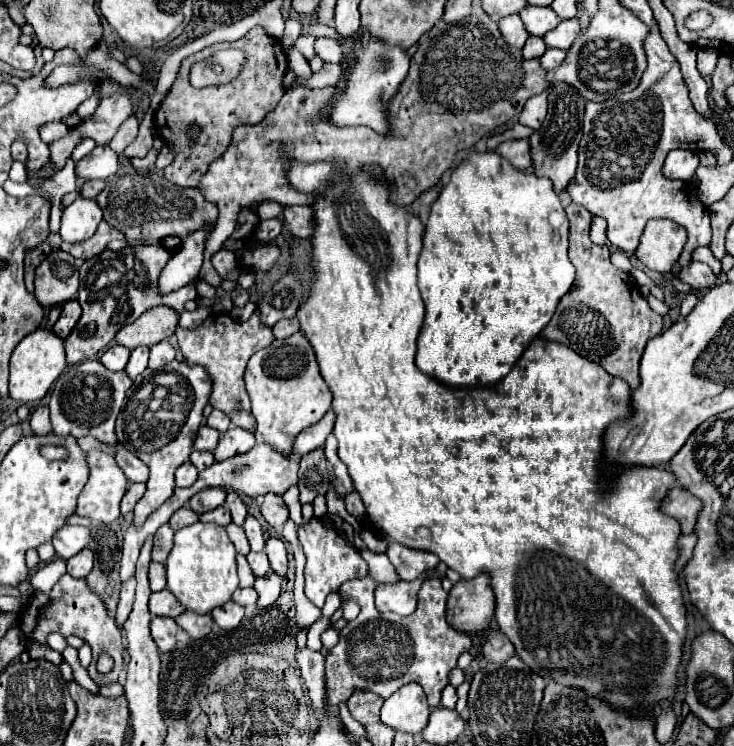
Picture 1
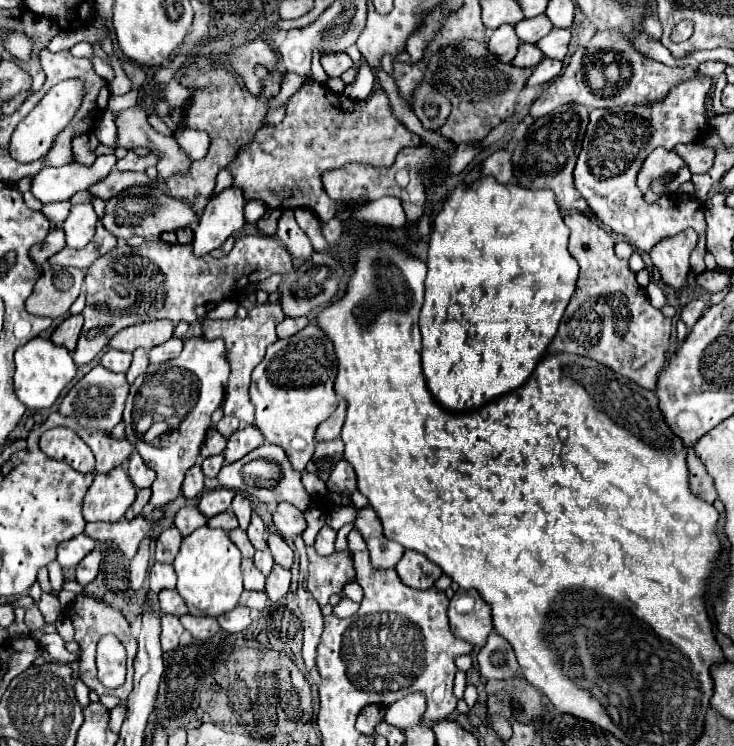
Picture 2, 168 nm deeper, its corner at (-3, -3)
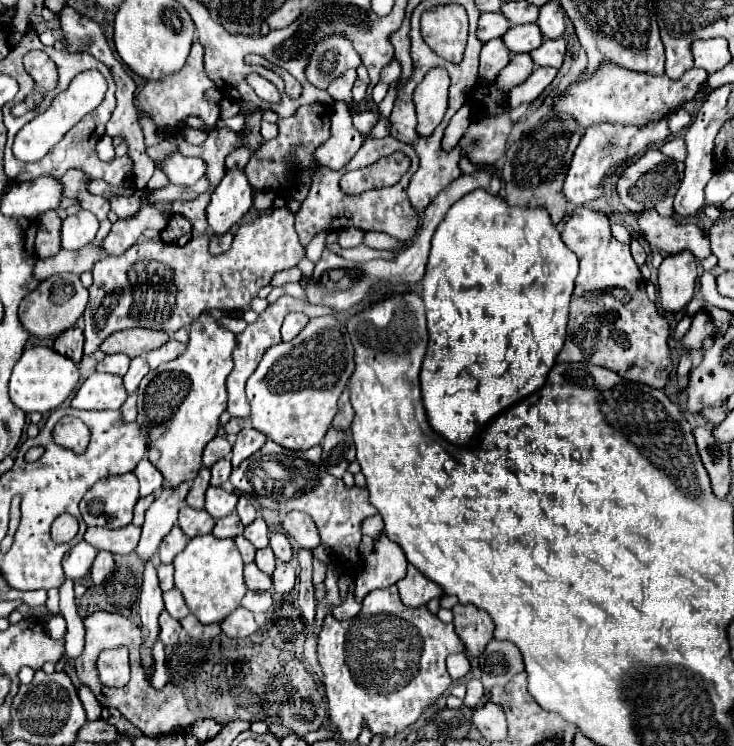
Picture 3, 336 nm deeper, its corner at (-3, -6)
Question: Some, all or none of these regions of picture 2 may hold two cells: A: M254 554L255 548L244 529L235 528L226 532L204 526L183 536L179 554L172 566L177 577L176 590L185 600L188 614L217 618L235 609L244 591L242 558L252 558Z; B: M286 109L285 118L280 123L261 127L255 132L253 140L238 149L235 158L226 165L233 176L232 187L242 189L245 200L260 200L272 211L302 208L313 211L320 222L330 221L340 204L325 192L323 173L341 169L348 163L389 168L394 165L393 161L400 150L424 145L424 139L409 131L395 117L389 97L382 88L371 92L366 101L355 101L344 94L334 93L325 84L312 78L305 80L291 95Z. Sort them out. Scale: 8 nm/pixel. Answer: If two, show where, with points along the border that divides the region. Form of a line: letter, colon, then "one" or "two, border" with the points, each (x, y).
A: two, border (228, 532), (228, 536), (242, 557)
B: one

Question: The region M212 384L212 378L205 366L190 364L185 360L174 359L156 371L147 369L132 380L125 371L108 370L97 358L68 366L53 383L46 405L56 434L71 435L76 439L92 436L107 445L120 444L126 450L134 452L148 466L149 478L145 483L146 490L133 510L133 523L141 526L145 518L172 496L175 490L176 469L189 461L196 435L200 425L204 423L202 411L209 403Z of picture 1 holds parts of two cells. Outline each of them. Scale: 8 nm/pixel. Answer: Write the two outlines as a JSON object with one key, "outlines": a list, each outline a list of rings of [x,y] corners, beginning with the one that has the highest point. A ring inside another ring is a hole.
{"outlines":[[[[98,358],[68,366],[53,383],[47,398],[46,405],[53,431],[59,435],[74,436],[76,439],[92,436],[102,443],[116,446],[115,423],[131,386],[133,380],[125,371],[108,370]]],[[[176,359],[160,370],[147,369],[133,380],[118,413],[115,432],[117,443],[134,452],[149,469],[146,490],[133,510],[134,525],[143,525],[145,518],[172,496],[176,469],[189,461],[196,435],[204,423],[202,411],[209,403],[212,384],[205,366]]]]}

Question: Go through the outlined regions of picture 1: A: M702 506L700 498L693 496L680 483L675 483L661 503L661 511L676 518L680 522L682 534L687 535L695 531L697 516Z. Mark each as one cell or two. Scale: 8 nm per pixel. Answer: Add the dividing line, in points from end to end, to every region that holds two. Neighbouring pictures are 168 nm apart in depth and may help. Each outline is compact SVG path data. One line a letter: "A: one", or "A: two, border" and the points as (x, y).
A: one

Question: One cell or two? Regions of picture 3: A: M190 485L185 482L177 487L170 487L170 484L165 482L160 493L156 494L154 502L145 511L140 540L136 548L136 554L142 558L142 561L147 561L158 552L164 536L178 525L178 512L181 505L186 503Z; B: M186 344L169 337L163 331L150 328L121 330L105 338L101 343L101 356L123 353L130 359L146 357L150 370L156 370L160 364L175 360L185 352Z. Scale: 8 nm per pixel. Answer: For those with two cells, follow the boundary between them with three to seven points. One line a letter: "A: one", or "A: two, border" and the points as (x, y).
A: one
B: two, border (170, 338), (160, 346), (150, 350), (146, 356)

